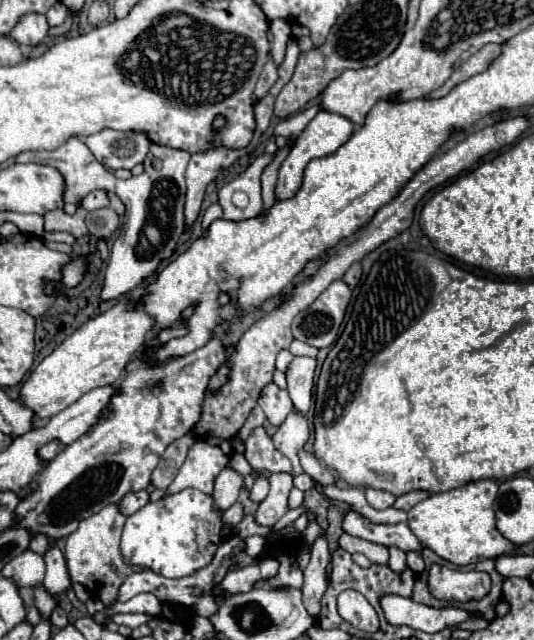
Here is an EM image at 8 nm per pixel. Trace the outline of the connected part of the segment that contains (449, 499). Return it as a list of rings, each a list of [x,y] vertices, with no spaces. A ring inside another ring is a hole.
[[[476,480],[448,492],[430,494],[408,512],[408,526],[424,548],[430,548],[440,558],[456,566],[468,566],[486,558],[510,554],[516,546],[498,532],[494,520],[492,504],[496,500],[496,492],[498,484],[494,480]]]

